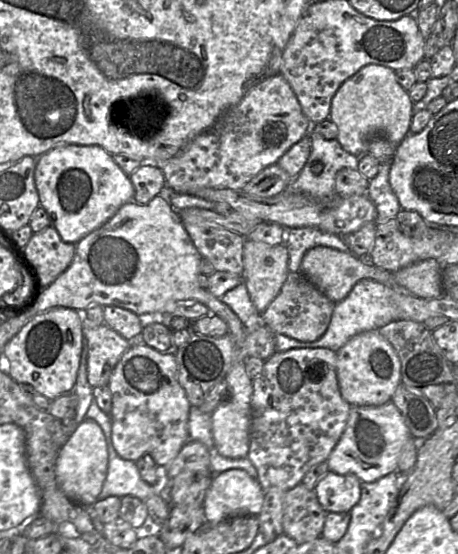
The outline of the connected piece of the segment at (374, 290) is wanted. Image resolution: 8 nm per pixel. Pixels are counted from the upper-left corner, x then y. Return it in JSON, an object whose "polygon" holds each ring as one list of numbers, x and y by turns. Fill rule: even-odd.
{"polygon":[[361,279,342,301,335,304,330,324,326,332,316,341,301,342,291,337,278,334,275,337,276,352,295,348,328,348,339,351,352,337,395,321,395,310,391,304,392,289,372,279]]}

